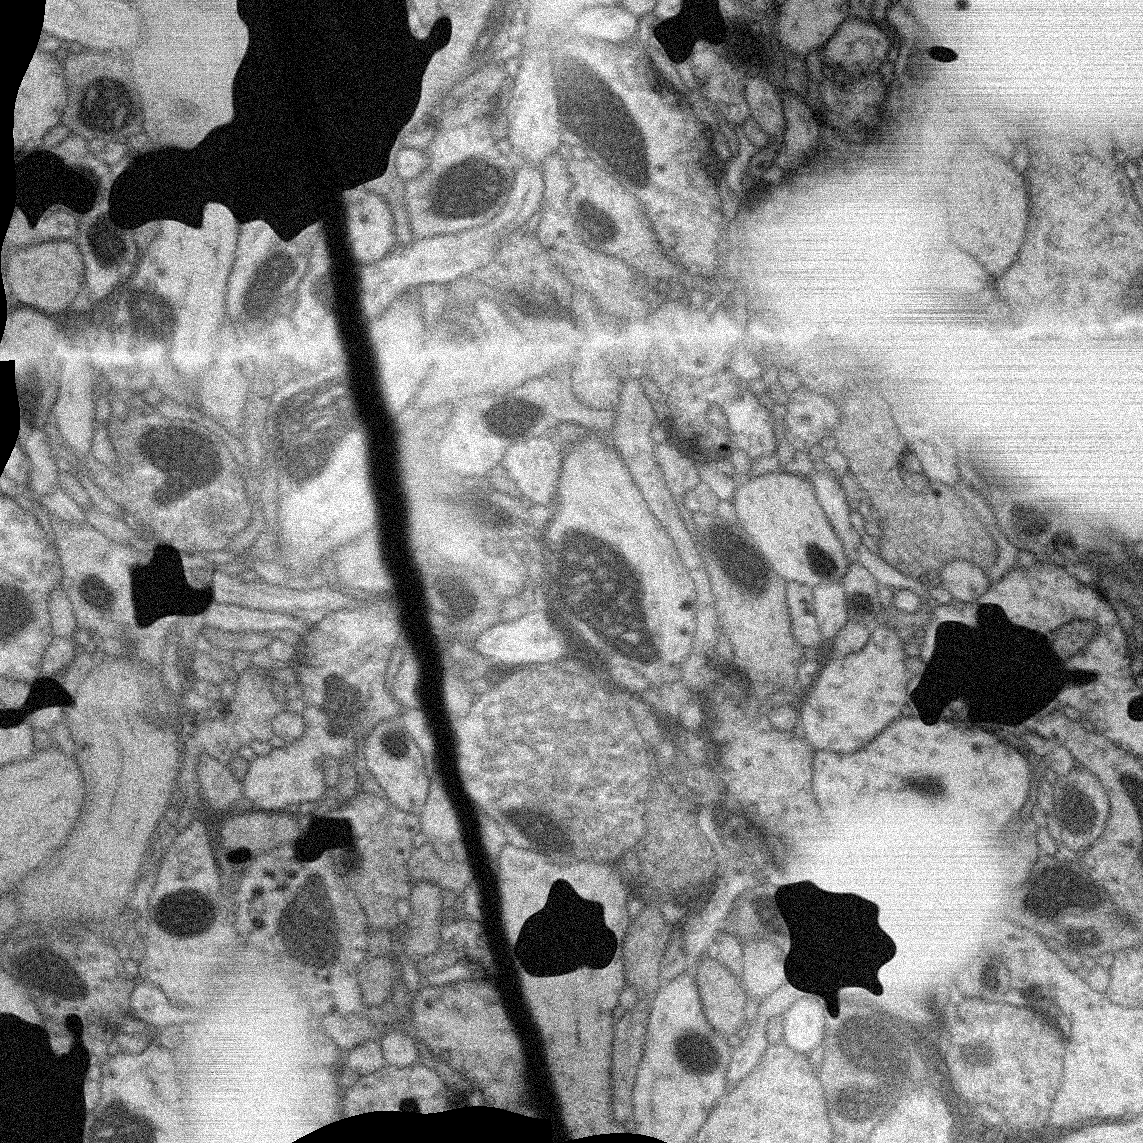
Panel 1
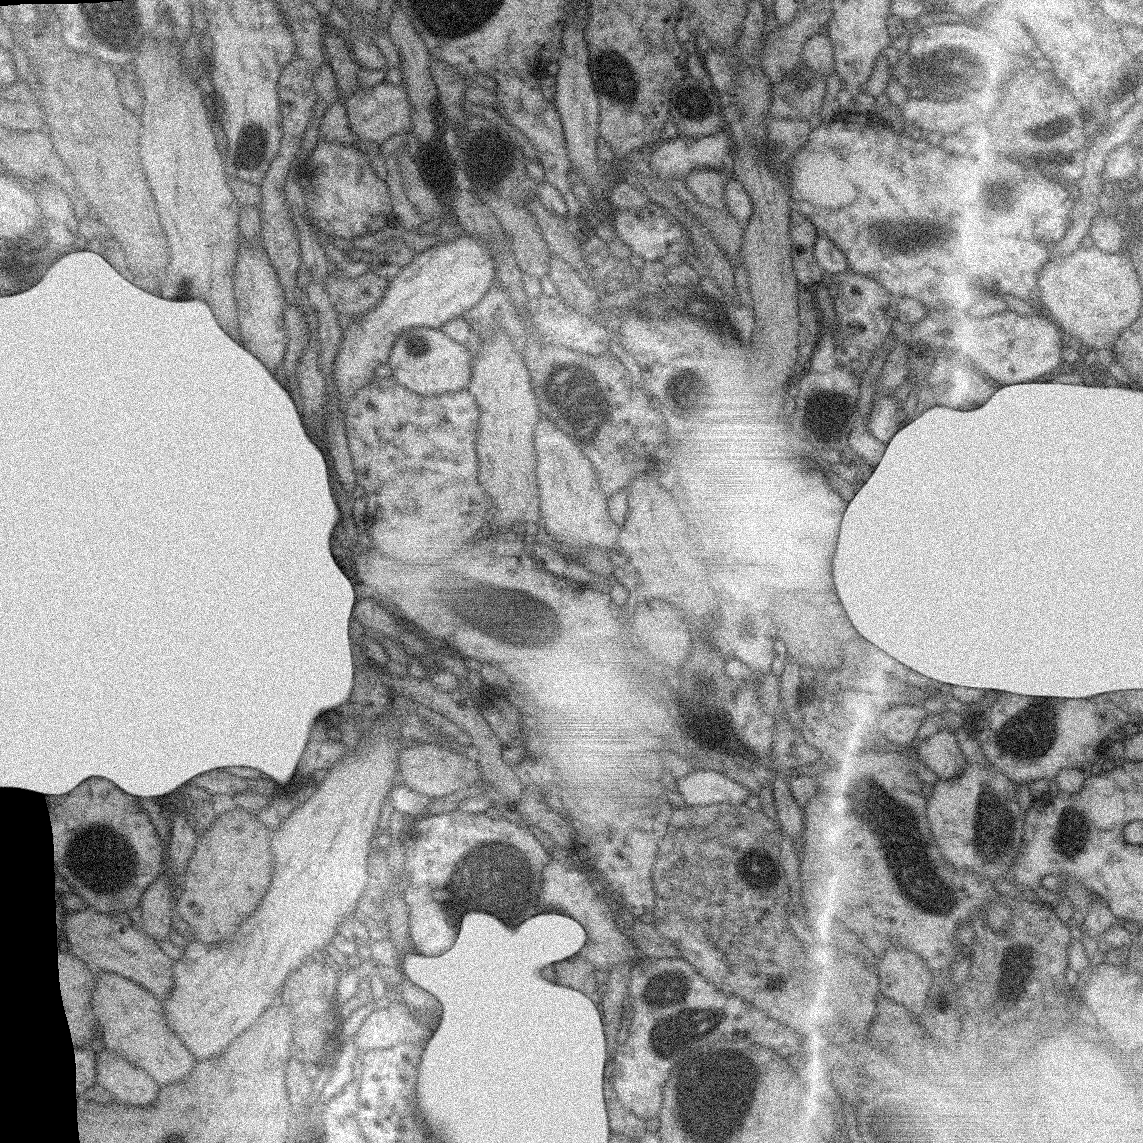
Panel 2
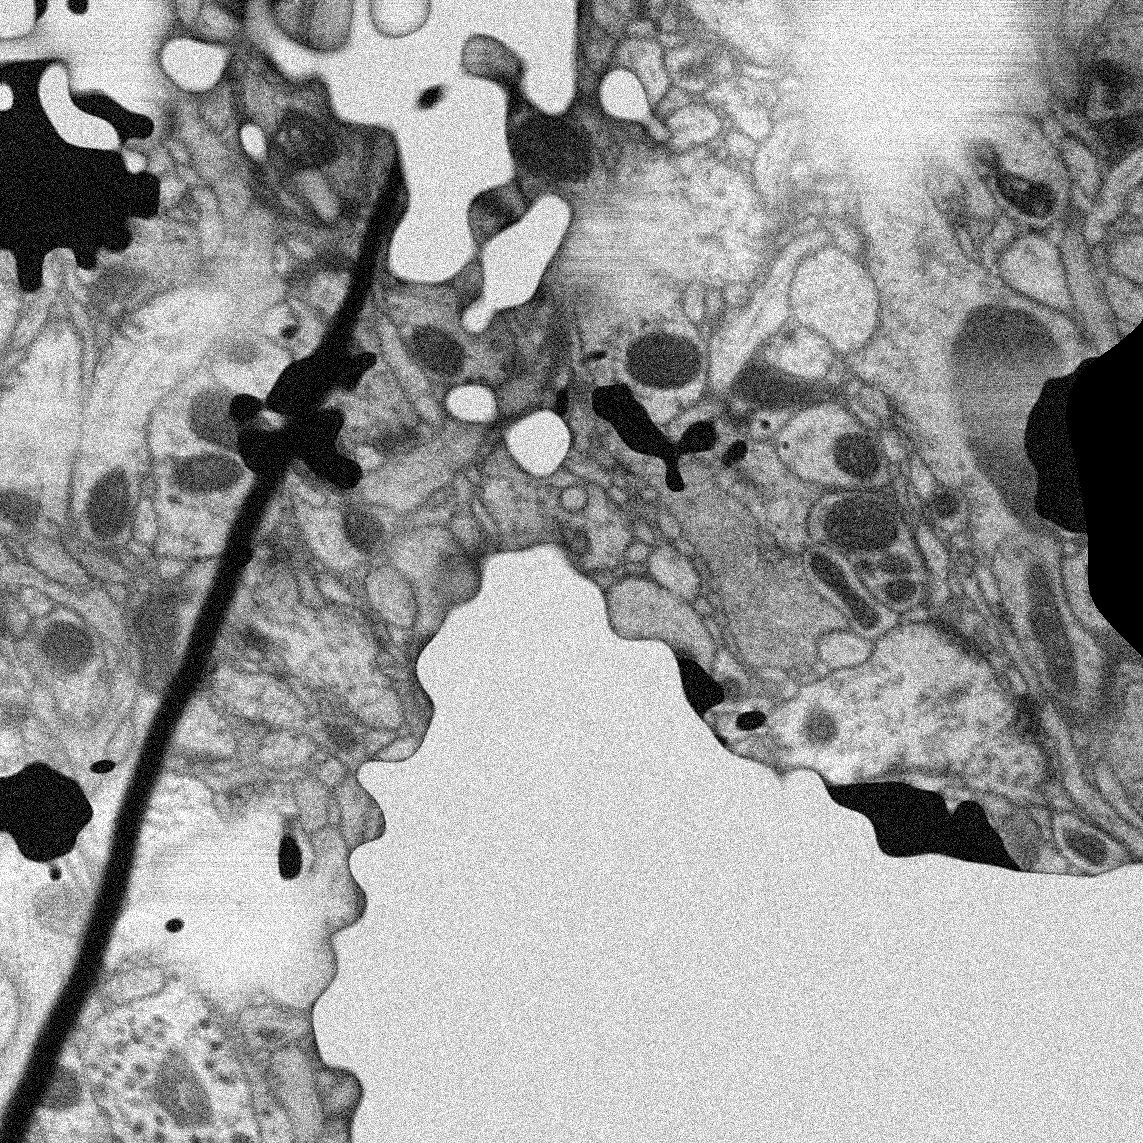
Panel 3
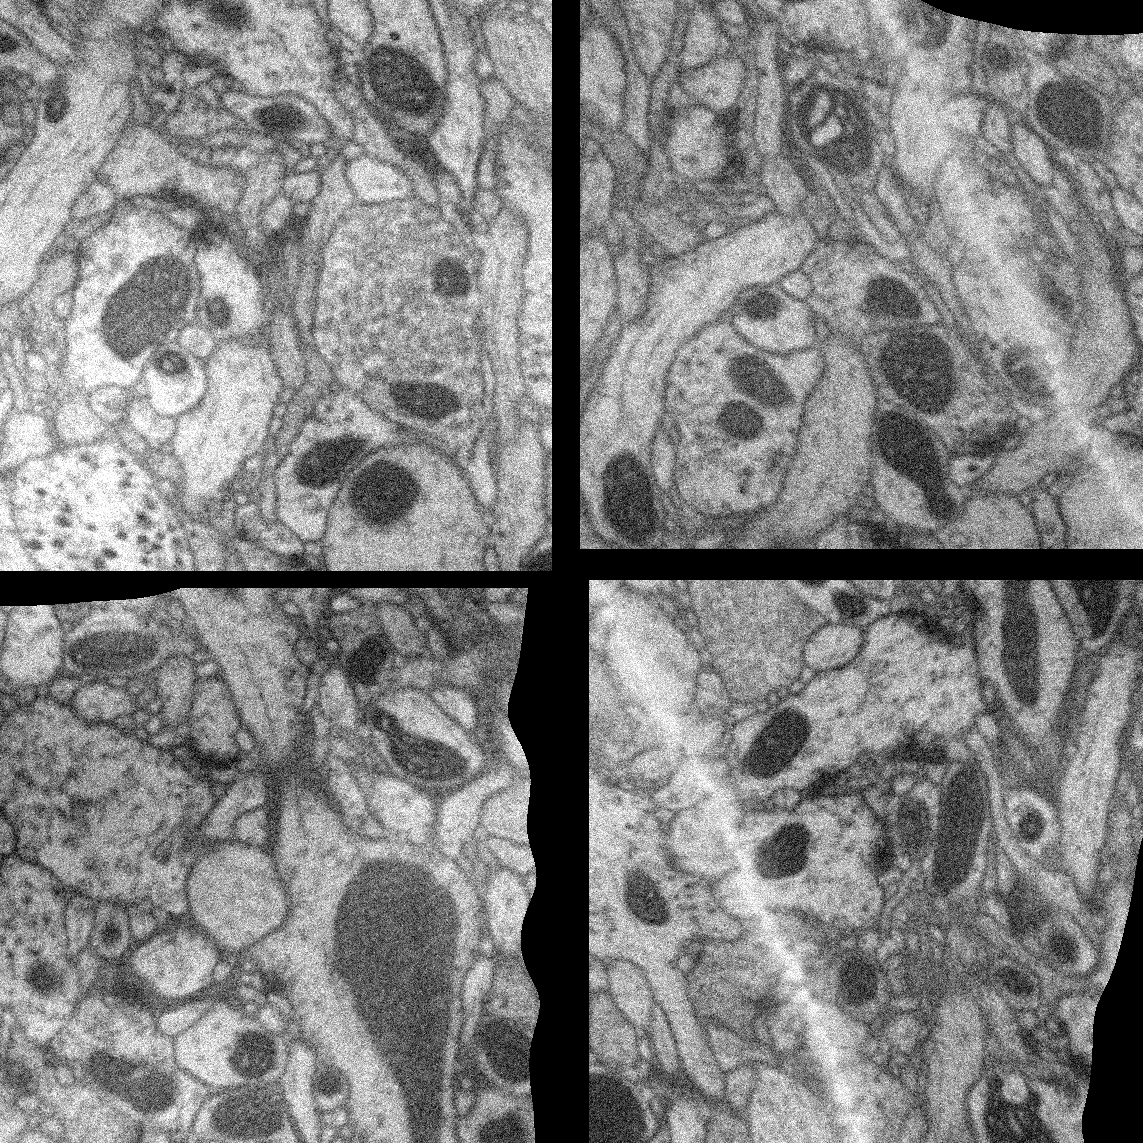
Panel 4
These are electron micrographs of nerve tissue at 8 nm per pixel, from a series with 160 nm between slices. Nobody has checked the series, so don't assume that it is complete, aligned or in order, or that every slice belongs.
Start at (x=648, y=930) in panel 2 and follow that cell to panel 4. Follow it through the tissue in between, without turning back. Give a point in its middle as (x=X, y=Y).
(x=319, y=380)

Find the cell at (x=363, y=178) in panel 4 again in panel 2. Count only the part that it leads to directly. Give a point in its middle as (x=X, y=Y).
(x=699, y=787)

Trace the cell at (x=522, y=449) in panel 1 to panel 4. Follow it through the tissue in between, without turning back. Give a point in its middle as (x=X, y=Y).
(x=347, y=11)

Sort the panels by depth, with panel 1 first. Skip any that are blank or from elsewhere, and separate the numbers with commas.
1, 3, 4, 2

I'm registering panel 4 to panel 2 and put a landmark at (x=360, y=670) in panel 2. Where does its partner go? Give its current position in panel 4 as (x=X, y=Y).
(x=69, y=62)

